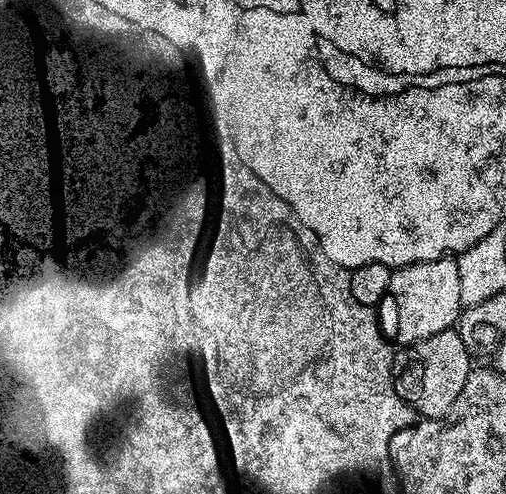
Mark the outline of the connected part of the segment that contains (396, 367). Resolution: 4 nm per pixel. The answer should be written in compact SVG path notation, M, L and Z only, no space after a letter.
M450 328L401 348L392 358L392 382L398 395L421 418L439 419L454 399L462 395L462 387L466 387L466 379L473 368L473 358L466 347L462 347L462 339L455 328Z

